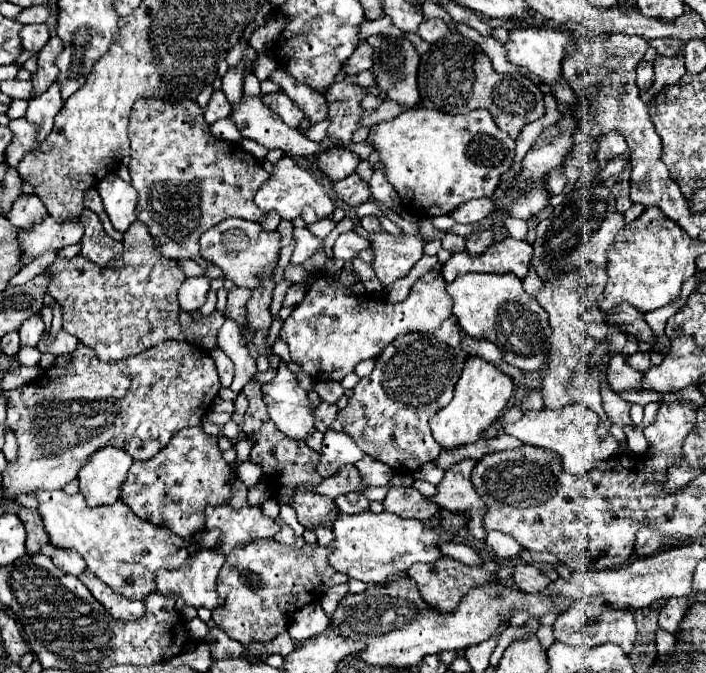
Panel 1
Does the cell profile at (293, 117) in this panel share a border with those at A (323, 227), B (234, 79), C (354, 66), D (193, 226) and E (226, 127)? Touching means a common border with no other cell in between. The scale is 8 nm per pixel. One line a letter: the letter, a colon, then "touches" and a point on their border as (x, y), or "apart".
A: apart
B: apart
C: apart
D: apart
E: apart

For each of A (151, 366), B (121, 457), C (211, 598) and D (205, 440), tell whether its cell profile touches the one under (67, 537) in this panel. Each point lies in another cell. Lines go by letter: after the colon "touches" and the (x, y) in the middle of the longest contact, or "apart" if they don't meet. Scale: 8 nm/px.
A: touches (47, 489)
B: touches (99, 504)
C: touches (155, 577)
D: touches (143, 518)

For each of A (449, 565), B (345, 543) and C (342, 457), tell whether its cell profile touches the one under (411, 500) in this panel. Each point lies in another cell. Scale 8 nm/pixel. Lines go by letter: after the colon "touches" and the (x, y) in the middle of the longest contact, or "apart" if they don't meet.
A: apart
B: touches (404, 517)
C: apart

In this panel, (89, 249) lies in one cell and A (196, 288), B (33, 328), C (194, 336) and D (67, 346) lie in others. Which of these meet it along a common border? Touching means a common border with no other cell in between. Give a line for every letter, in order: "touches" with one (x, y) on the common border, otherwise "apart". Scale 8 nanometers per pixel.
A: apart
B: apart
C: touches (110, 263)
D: apart

